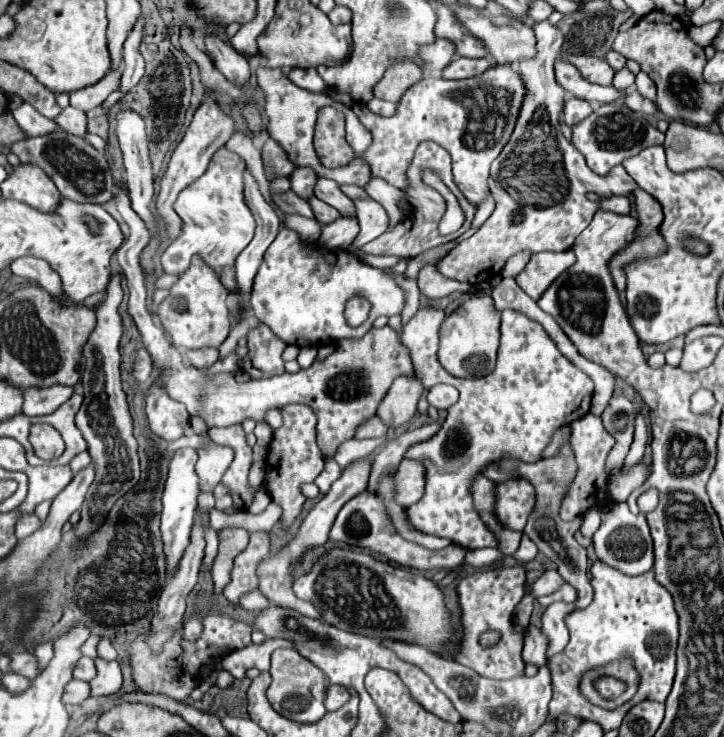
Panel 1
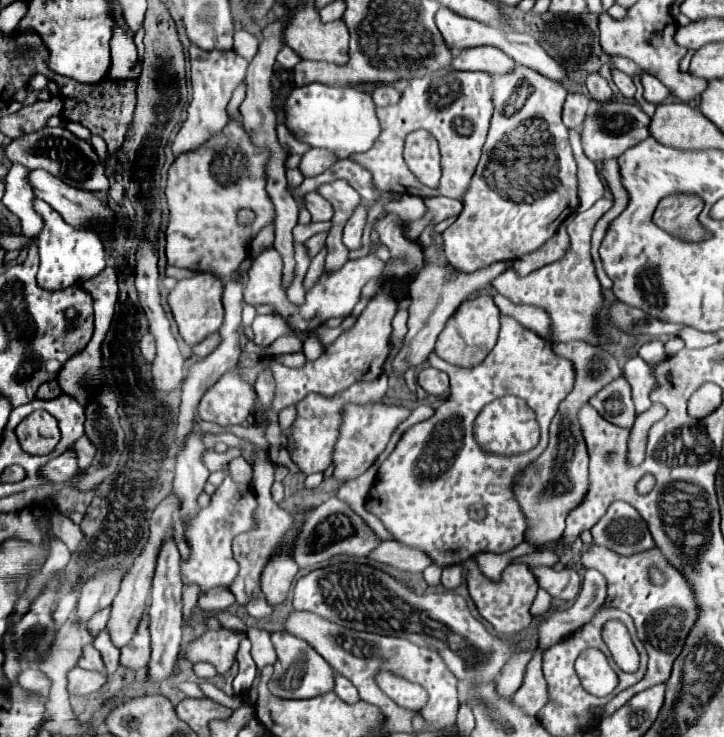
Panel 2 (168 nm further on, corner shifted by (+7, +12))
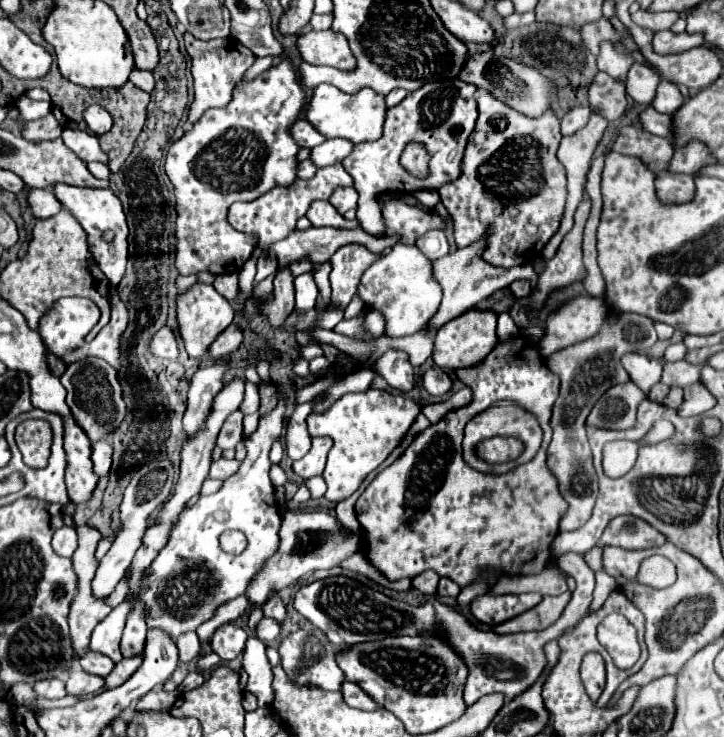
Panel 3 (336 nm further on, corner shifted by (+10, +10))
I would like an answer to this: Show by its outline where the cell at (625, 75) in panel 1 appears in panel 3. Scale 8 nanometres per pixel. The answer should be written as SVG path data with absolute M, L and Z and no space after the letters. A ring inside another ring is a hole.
M598 72L594 76L594 80L588 88L588 96L590 96L590 104L600 108L600 114L610 122L618 120L628 106L624 84L616 82L614 78L610 78L604 72Z

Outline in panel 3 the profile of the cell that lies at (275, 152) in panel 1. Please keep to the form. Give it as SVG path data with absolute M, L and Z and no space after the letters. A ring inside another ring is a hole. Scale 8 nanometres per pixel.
M302 118L294 122L294 126L290 128L290 134L292 134L292 138L296 140L296 144L298 144L300 148L314 148L314 146L318 146L318 144L322 144L322 142L326 140L320 132L316 132L316 130L314 130L308 122L304 122Z

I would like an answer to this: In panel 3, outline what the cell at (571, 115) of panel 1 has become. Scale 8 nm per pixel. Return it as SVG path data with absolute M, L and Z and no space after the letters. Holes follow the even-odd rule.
M574 106L566 112L566 116L562 118L562 134L570 136L576 130L580 130L590 118L590 108L588 106Z

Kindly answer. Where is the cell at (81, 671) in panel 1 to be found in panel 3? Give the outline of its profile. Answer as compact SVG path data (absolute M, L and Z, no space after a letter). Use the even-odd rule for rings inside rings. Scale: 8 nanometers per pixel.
M88 650L88 652L80 658L80 666L82 666L88 674L96 674L96 676L106 678L106 676L110 674L110 670L114 668L114 662L112 662L108 656L100 654L100 652Z

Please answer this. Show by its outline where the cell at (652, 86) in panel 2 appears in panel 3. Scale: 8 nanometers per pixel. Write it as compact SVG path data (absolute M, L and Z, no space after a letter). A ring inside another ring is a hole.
M662 80L656 90L656 98L652 100L652 108L664 114L674 114L682 104L684 104L684 96L680 94L678 86L674 82Z

